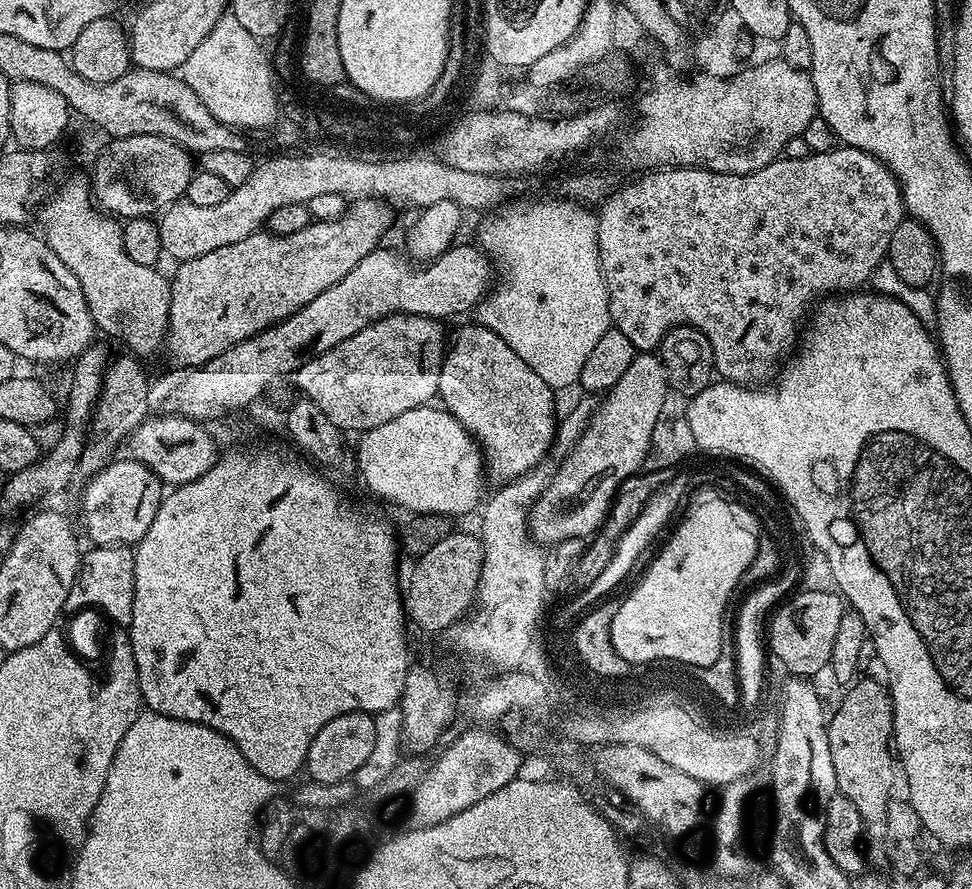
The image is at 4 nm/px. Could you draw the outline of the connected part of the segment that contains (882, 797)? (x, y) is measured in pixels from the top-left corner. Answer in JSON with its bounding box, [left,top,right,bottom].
[827,676,896,866]

